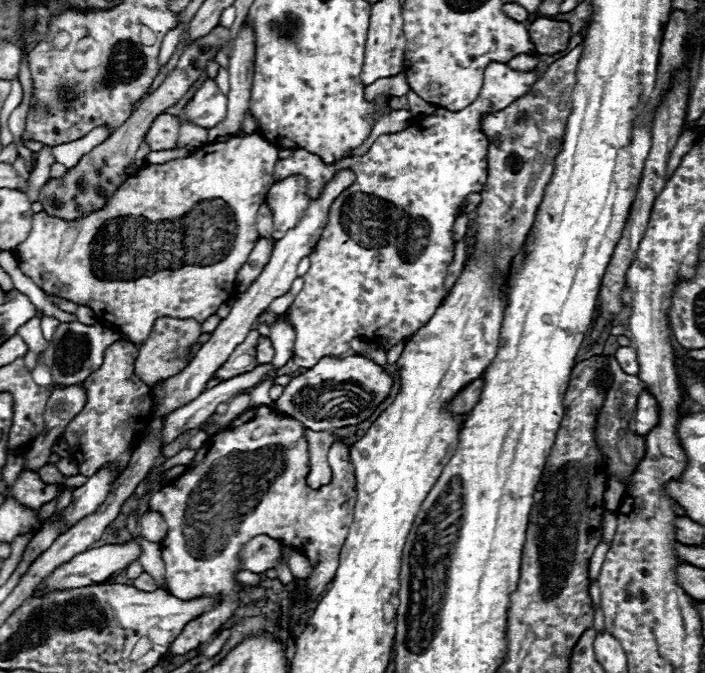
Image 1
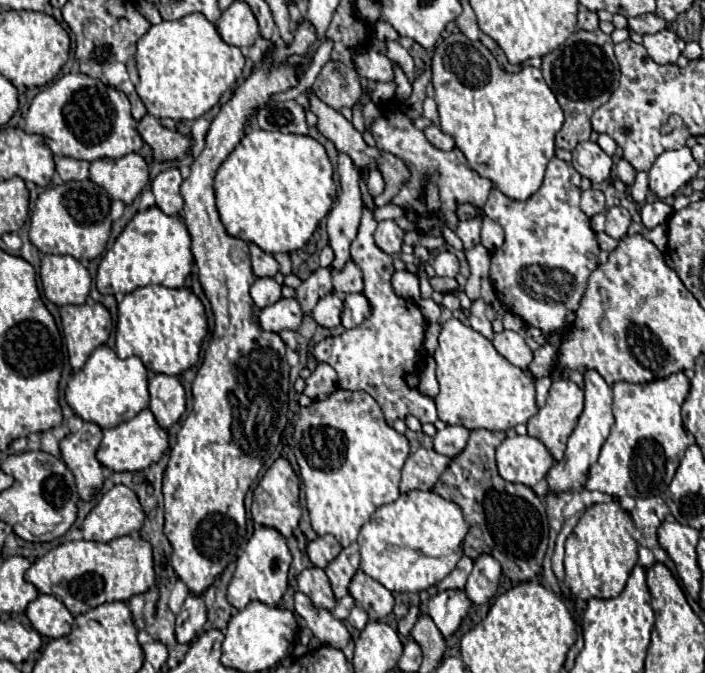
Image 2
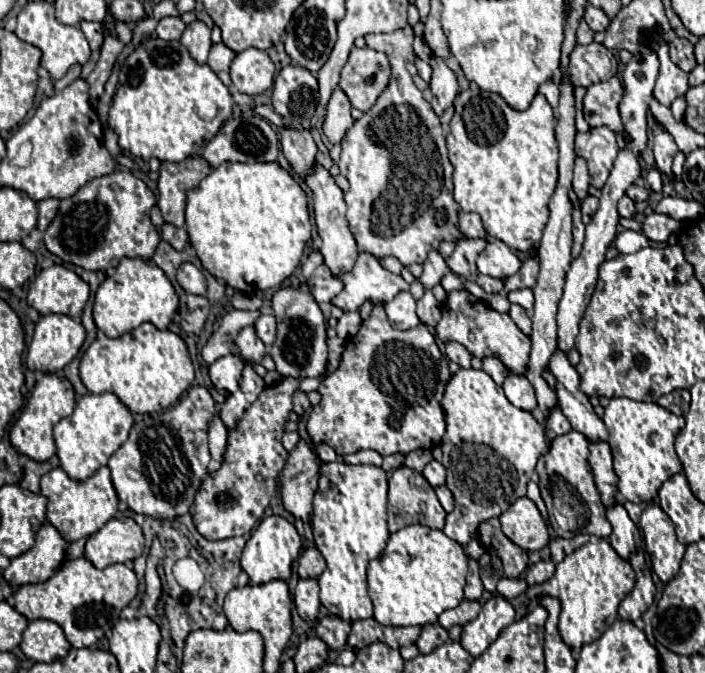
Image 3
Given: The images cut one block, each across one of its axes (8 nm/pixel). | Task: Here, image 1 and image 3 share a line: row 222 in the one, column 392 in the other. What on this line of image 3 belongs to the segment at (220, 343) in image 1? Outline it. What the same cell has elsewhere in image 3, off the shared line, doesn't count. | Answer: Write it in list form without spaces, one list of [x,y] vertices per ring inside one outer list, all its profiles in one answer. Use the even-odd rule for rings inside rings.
[[[398,292],[390,302],[384,304],[388,320],[398,330],[408,330],[420,324],[416,316],[416,300],[410,292]]]

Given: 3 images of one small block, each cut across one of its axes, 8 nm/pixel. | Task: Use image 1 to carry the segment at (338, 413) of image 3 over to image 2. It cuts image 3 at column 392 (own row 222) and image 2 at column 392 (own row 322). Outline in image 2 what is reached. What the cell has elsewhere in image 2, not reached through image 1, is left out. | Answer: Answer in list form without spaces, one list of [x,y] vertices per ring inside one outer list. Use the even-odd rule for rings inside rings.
[[[364,208],[358,236],[354,238],[350,248],[352,260],[356,260],[356,264],[364,272],[364,296],[372,304],[372,316],[364,320],[360,326],[340,336],[330,336],[316,344],[314,356],[318,362],[326,362],[336,370],[340,388],[368,392],[380,404],[388,424],[394,424],[396,418],[406,418],[408,414],[414,414],[422,424],[436,422],[438,416],[434,400],[418,392],[420,366],[416,364],[420,362],[426,320],[414,302],[400,298],[392,292],[392,256],[376,246],[376,224],[378,222],[374,220],[372,210]]]

